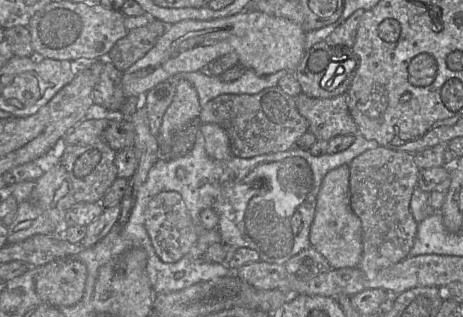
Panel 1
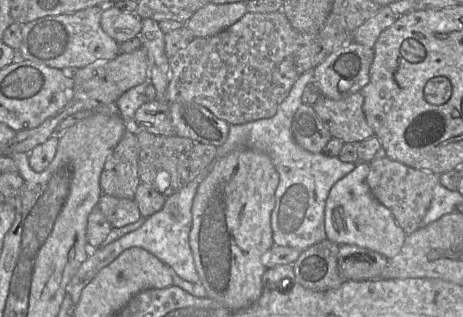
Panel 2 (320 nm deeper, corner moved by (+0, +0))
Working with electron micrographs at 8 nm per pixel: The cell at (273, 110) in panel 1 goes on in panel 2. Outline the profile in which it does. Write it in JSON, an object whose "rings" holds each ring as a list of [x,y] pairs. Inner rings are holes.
{"rings":[[[302,103],[293,116],[291,131],[296,143],[311,153],[323,152],[332,135],[313,106]]]}

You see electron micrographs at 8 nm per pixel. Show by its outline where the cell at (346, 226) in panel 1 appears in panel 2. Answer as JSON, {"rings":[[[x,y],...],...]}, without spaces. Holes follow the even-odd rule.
{"rings":[[[359,161],[350,173],[338,180],[331,188],[325,203],[326,239],[338,245],[349,244],[363,247],[392,259],[400,252],[407,234],[397,224],[391,211],[371,193],[366,181],[369,170],[369,163]]]}

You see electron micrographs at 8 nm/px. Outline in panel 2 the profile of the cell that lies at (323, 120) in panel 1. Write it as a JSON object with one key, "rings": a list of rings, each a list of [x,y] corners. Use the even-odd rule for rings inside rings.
{"rings":[[[354,92],[340,100],[321,95],[312,106],[332,137],[344,143],[362,142],[374,136],[373,129],[366,121],[363,102],[361,92]]]}

